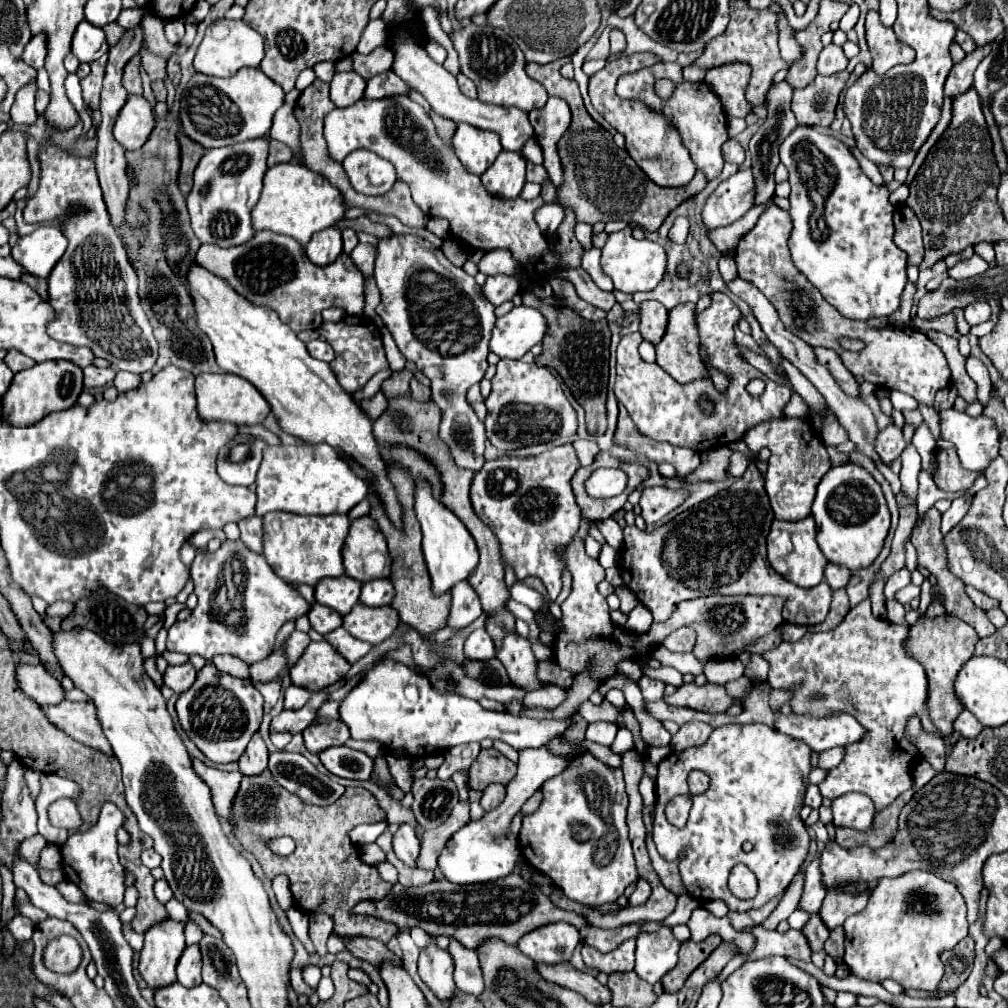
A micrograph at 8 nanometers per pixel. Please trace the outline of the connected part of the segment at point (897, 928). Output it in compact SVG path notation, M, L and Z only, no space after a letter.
M912 871L896 879L880 879L866 909L848 917L844 931L844 963L852 975L876 983L896 979L904 989L934 991L944 973L940 955L968 935L966 905L952 883L928 871Z

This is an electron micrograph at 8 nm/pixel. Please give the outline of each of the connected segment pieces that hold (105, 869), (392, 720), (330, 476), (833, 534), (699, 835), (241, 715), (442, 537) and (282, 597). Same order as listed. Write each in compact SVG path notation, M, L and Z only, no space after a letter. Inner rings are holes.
M104 803L102 813L98 823L92 829L80 831L80 833L72 833L68 837L68 841L62 845L62 853L68 853L68 859L62 861L64 867L64 875L74 881L84 895L90 895L90 899L102 899L102 903L112 903L112 905L120 905L124 899L124 879L126 879L126 871L118 861L118 841L116 841L116 831L122 827L124 823L124 815L116 809L116 805L112 803Z
M394 659L374 663L340 703L338 715L340 721L348 725L352 739L378 741L386 749L406 749L414 759L426 757L434 751L444 753L454 745L482 741L486 737L500 739L516 751L526 747L544 747L548 741L574 725L572 717L532 719L500 711L486 711L474 699L434 691L426 675L416 673Z
M304 445L268 447L258 469L256 485L258 515L270 511L288 511L296 515L348 513L368 495L364 479L360 479L334 449L328 449L328 445L320 445L320 449L304 449Z
M856 463L832 467L820 481L812 505L816 521L816 537L828 561L840 563L852 571L872 565L878 557L890 527L890 511L880 485L874 477Z
M724 725L712 731L710 739L702 747L692 747L686 751L672 751L660 765L658 765L658 777L656 777L656 817L654 817L654 843L662 859L676 861L682 851L686 851L684 859L680 861L680 875L682 881L692 897L698 901L714 901L722 899L730 907L730 911L750 911L758 909L764 903L768 903L772 897L782 895L784 889L790 885L792 877L798 873L800 865L804 863L808 855L808 831L804 821L800 819L800 809L804 805L804 793L808 787L808 773L812 771L810 765L810 747L804 743L798 743L796 739L776 733L774 729L768 729L766 725ZM692 769L700 769L710 777L710 787L706 793L692 797L692 811L690 819L684 829L666 827L664 809L668 801L676 795L688 795L688 773ZM752 841L754 849L750 853L742 851L742 843ZM738 863L744 863L752 869L752 873L758 877L760 889L758 895L752 901L736 899L728 889L728 875L730 869Z
M206 663L206 667L198 671L196 685L192 685L184 697L178 697L176 713L186 735L212 763L232 763L240 759L252 735L258 731L262 703L264 699L252 681L220 673L212 663Z
M426 483L416 485L416 515L422 525L422 553L430 571L432 591L434 595L444 595L452 591L456 583L468 579L476 569L478 565L476 543L468 529L462 525L462 521L432 497L430 487Z
M226 541L216 553L198 551L190 565L190 573L198 605L188 619L178 621L168 629L168 651L200 655L206 661L212 661L214 655L228 653L252 665L272 653L276 633L288 619L296 619L310 609L304 597L276 577L264 555L248 551L242 541Z

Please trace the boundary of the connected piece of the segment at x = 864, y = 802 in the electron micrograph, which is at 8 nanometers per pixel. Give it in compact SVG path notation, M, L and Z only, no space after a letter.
M844 793L832 801L832 817L836 827L850 827L856 831L870 831L876 809L872 799L862 793Z

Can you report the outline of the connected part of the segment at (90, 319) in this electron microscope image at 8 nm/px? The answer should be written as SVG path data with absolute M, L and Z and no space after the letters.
M48 141L40 145L38 161L40 183L24 207L24 221L42 223L58 218L68 239L66 253L48 275L48 303L56 313L56 319L48 323L48 335L92 349L118 371L150 371L158 357L158 343L140 305L138 277L126 259L122 239L112 229L94 159L68 153Z

